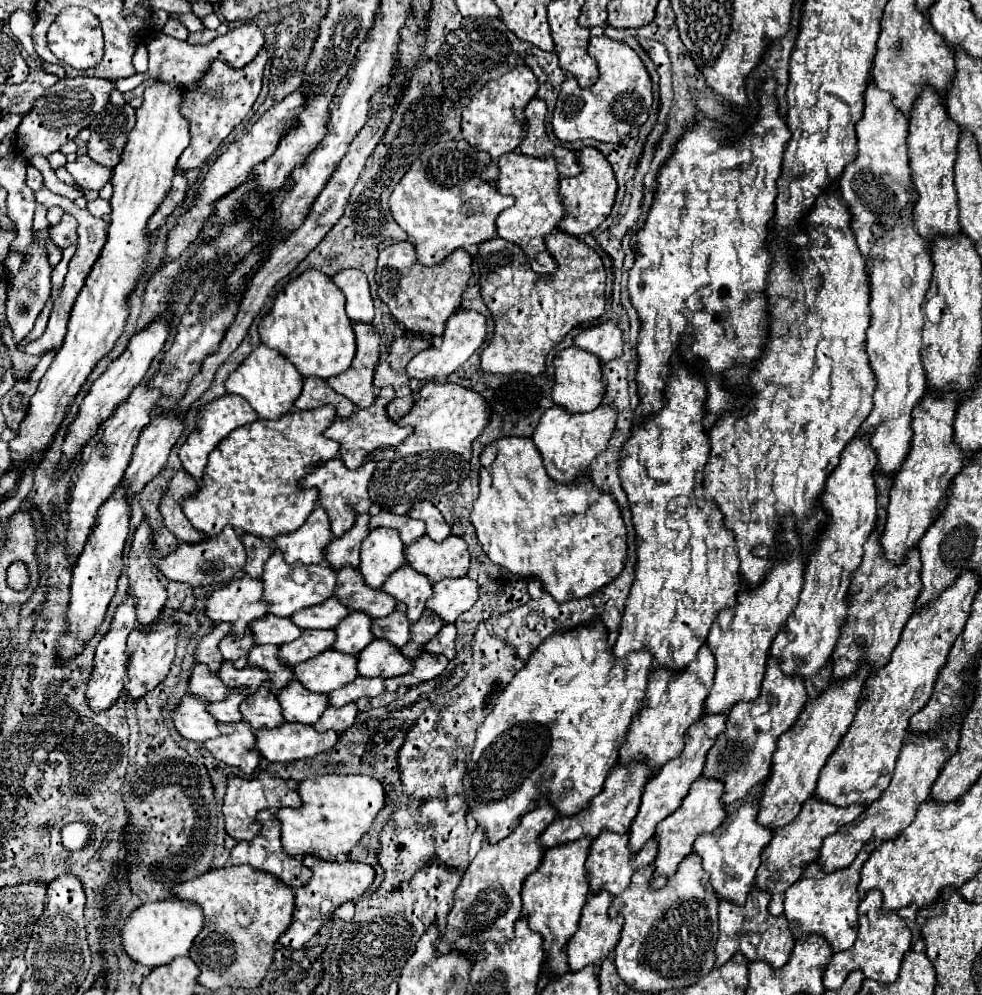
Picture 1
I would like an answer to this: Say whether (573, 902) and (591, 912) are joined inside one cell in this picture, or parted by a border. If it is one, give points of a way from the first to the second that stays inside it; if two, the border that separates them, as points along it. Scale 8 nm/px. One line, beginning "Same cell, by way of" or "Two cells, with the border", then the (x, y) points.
Two cells, with the border (569, 970), (565, 946), (568, 944), (568, 939), (577, 931), (582, 907), (584, 907), (590, 893)

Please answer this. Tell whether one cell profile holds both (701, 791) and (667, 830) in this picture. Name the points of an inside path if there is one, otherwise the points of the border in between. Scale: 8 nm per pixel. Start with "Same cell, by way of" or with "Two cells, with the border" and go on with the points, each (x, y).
Same cell, by way of (668, 823)

